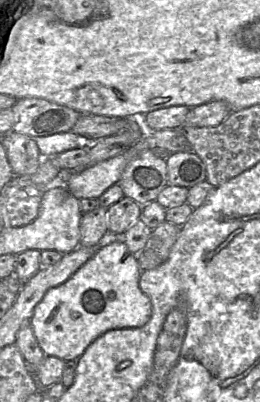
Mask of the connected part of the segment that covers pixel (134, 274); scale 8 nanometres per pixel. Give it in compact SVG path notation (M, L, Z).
M108 235L96 253L63 284L49 289L36 305L30 325L46 356L64 361L76 361L98 337L112 329L137 328L146 325L152 315L150 298L141 290L139 280L143 271L136 256L120 236Z

